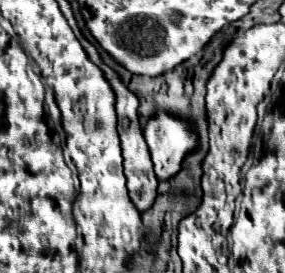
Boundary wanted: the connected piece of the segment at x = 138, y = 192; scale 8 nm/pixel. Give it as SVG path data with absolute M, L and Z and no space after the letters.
M105 66L103 74L105 74L105 78L109 78L109 82L111 82L111 86L113 86L113 92L117 92L117 102L115 102L117 130L119 130L119 138L121 138L123 170L125 170L125 178L127 178L129 198L131 198L133 206L135 206L139 212L145 212L145 210L151 208L151 204L155 202L155 196L157 196L157 178L155 178L155 172L153 172L153 164L151 164L151 156L149 156L149 150L147 150L147 144L145 144L145 138L143 138L141 124L139 124L139 118L137 118L139 100L137 100L135 94L131 94L131 92L125 88L125 84L119 80L119 76L117 76L109 66Z

